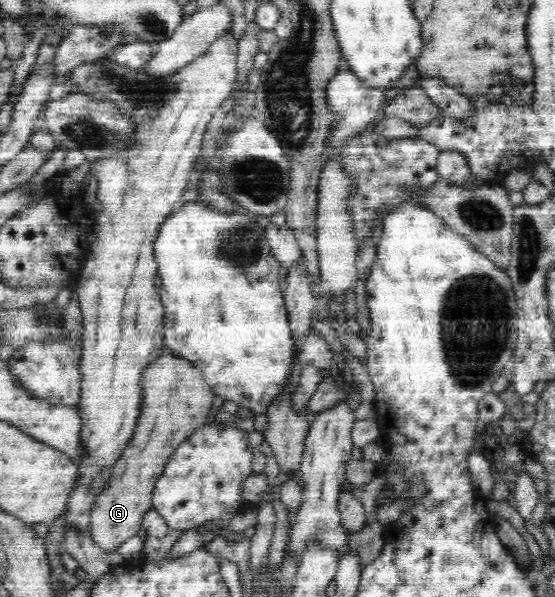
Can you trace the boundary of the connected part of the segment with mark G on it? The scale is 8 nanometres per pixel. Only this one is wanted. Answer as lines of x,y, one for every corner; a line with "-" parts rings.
165,341
158,348
157,355
149,359
141,371
141,381
139,381
141,403
139,403
135,431
117,463
111,468
110,480
102,484
100,494
97,496
96,508
92,511
91,536
103,549
109,551
118,549
128,537
137,535
137,531
142,527
143,513
152,507
156,485
163,477
169,461
182,443
188,442
197,430
205,426
209,411
213,408
214,395
206,384
201,370
195,367
192,361
176,355
164,344

